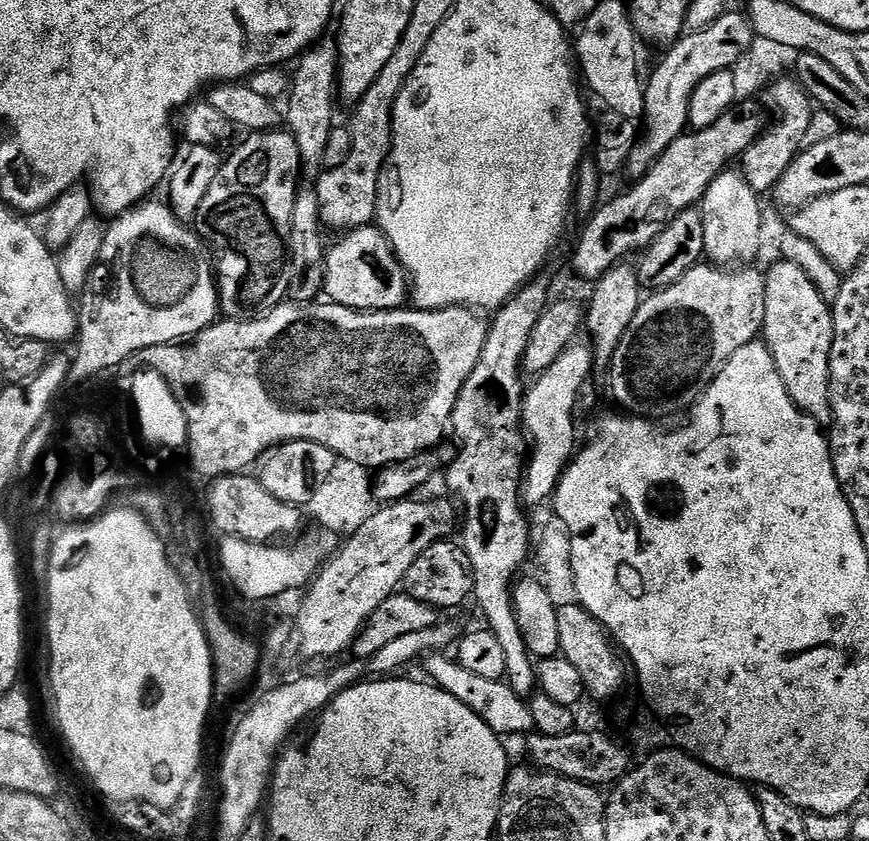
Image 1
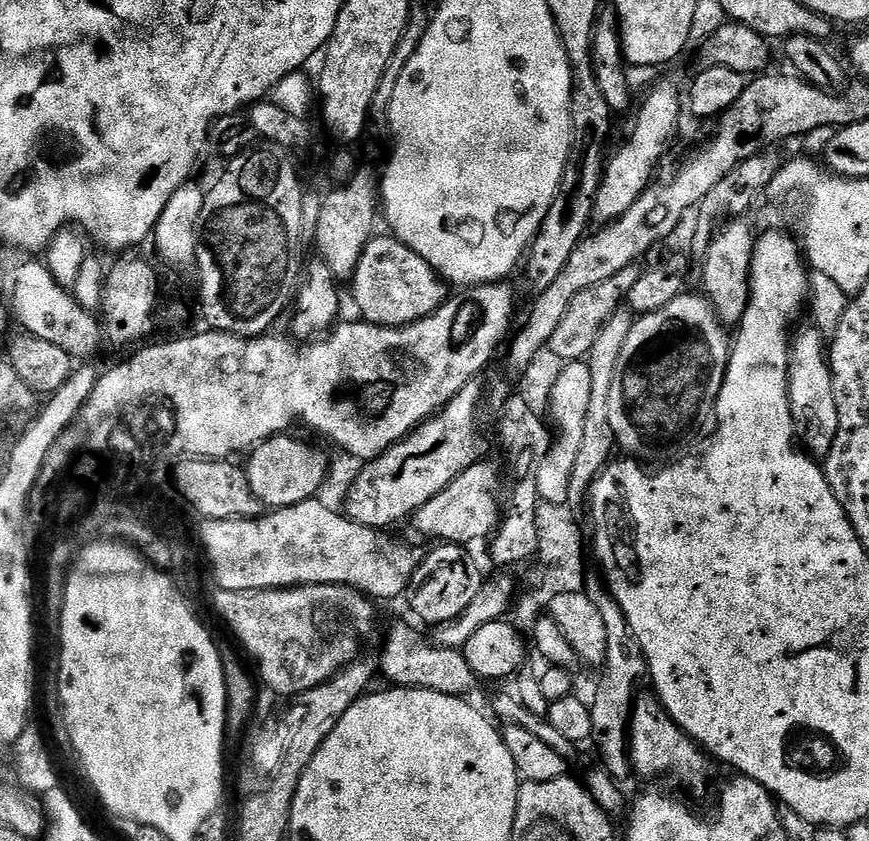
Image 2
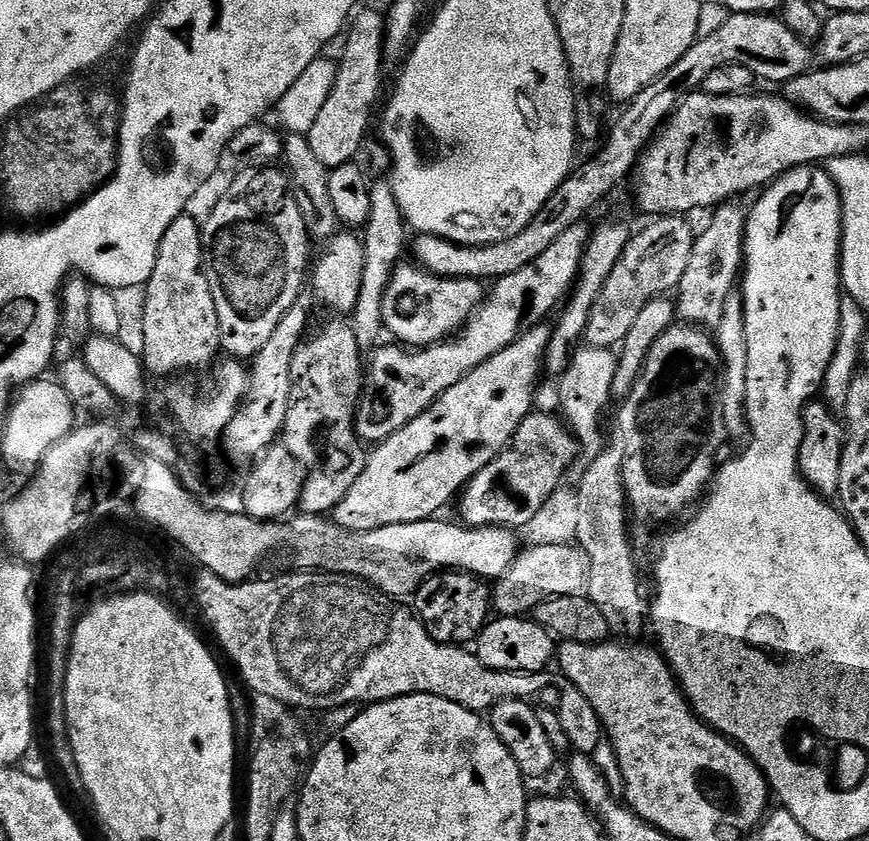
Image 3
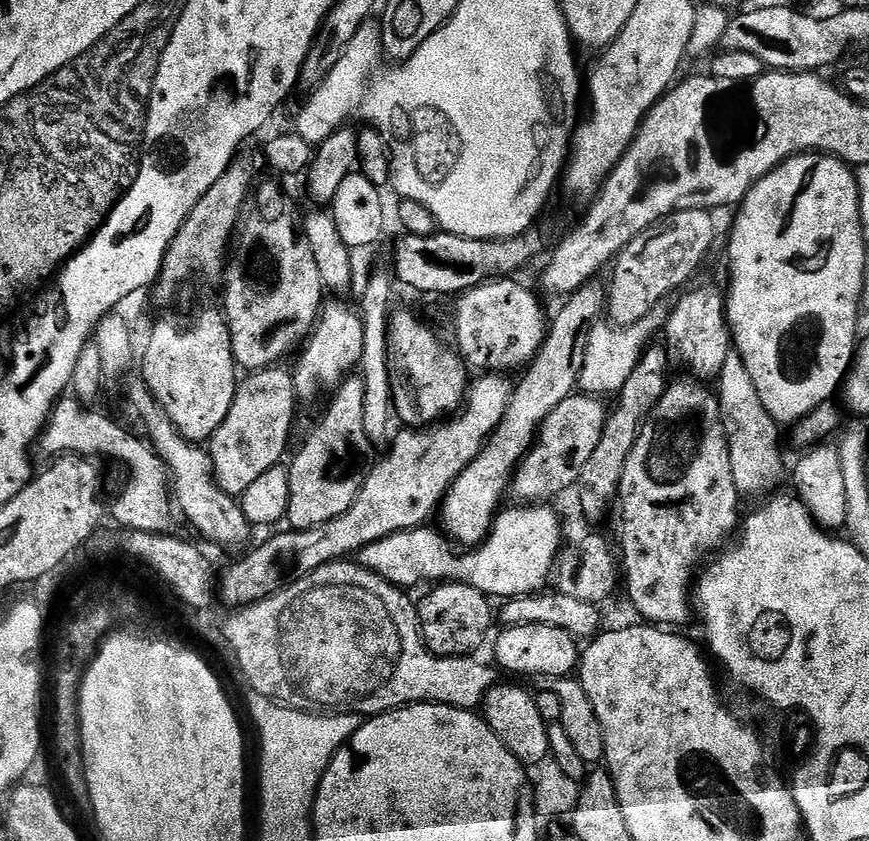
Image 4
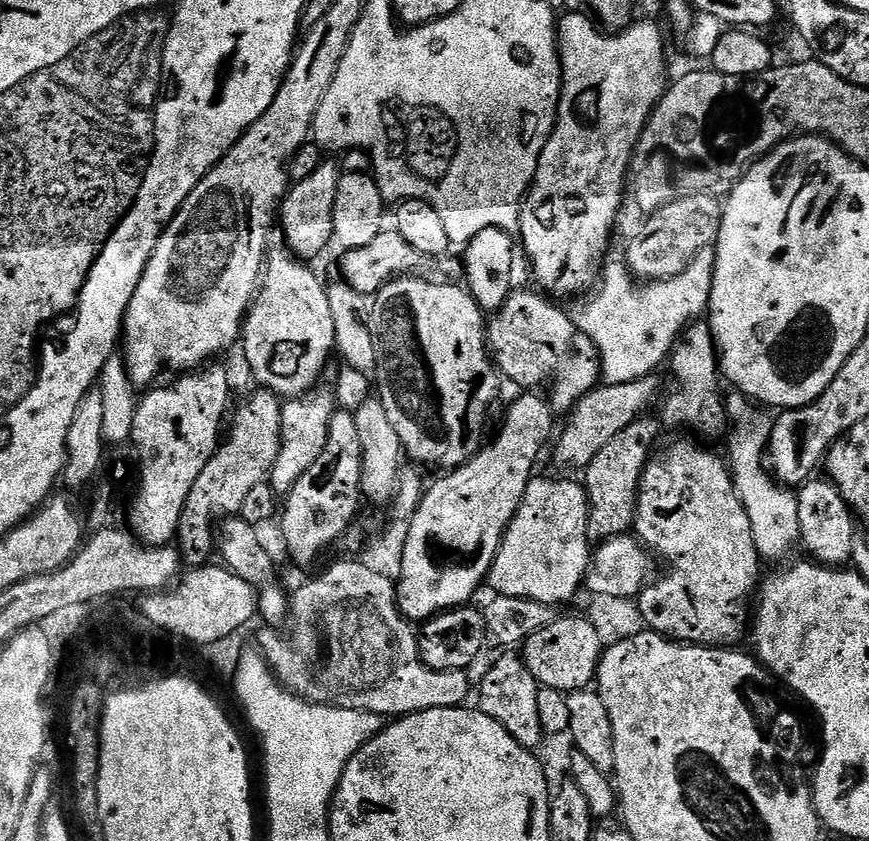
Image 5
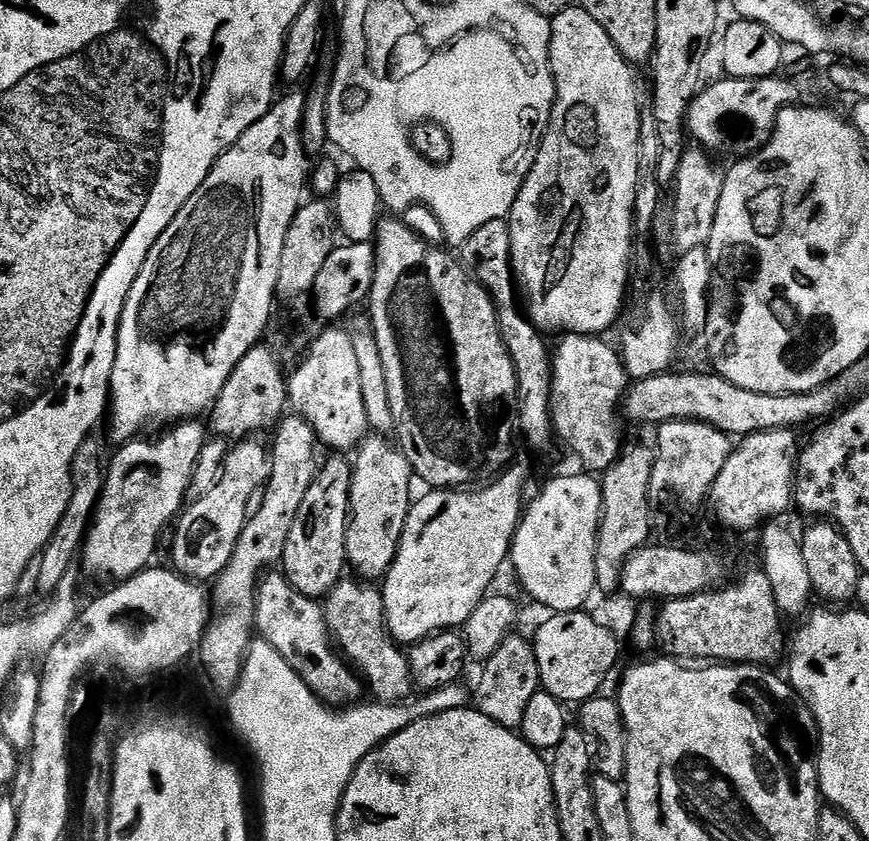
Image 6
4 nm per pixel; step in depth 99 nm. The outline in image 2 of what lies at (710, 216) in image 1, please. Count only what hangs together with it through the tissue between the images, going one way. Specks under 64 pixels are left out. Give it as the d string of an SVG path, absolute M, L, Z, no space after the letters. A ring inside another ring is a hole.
M740 218L725 223L712 237L712 245L702 257L704 264L703 295L710 301L712 309L720 315L725 325L736 326L748 309L748 297L752 295L752 228Z

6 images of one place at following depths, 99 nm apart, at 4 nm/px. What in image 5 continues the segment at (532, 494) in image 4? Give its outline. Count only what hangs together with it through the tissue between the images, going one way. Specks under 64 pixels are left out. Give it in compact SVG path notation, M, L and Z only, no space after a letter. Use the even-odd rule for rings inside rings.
M649 375L636 381L624 382L622 385L604 382L588 392L567 417L569 420L564 433L555 437L557 462L564 468L587 468L598 450L602 450L602 446L610 442L610 438L615 438L622 430L626 430L626 426L630 426L647 413L644 411L655 402L656 395L660 392L660 384L656 379L655 375Z

